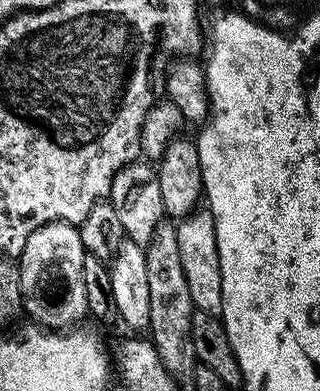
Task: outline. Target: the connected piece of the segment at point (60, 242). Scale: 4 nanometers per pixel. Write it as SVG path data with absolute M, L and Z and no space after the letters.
M45 223L27 237L27 245L23 245L19 256L21 301L24 314L29 314L34 324L50 329L69 329L84 320L81 318L88 312L83 267L85 253L81 232L72 223Z

